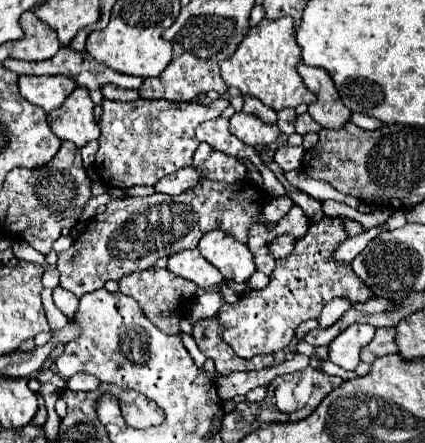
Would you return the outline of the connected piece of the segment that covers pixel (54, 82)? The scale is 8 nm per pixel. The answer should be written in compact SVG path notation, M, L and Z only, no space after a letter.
M18 76L18 90L30 102L46 112L52 112L64 104L76 84L72 78L60 76Z

